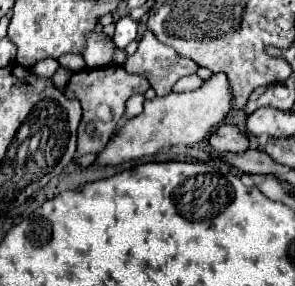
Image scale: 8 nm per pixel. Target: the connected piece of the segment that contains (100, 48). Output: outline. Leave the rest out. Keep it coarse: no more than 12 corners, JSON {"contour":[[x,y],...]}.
{"contour":[[96,33],[86,43],[84,61],[88,67],[112,65],[116,45]]}

